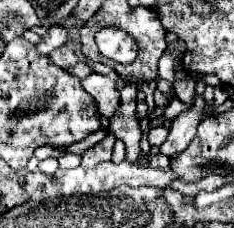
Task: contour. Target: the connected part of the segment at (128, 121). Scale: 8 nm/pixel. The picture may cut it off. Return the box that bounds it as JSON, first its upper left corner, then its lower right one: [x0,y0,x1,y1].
[111,79,141,161]

